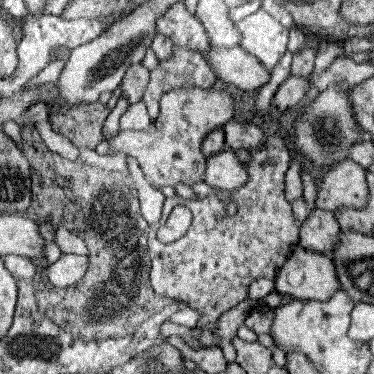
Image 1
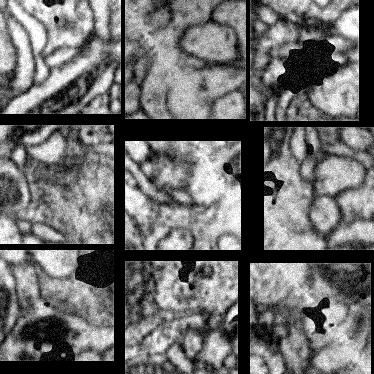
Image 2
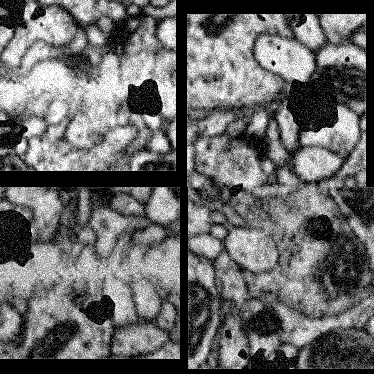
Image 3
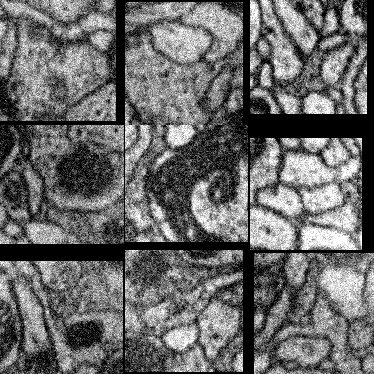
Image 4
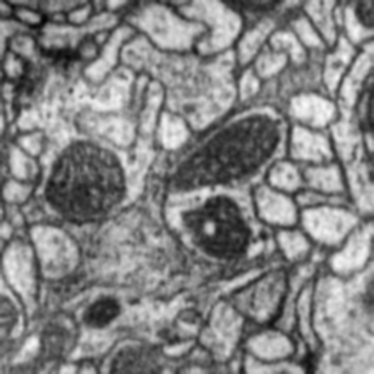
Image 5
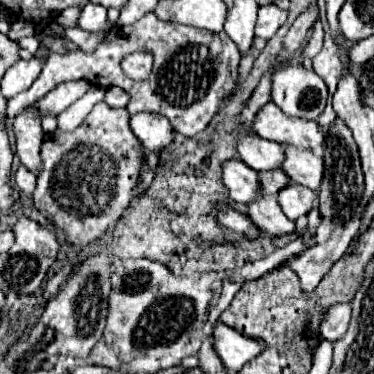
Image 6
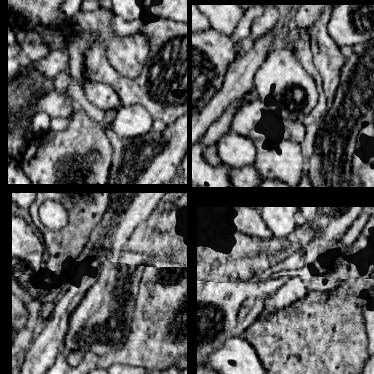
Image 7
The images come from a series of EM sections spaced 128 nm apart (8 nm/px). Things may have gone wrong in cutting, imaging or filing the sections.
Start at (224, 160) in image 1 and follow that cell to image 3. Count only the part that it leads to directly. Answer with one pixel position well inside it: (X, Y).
(5, 323)

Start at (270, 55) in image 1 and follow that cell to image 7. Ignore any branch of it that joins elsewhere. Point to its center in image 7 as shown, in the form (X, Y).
(182, 3)

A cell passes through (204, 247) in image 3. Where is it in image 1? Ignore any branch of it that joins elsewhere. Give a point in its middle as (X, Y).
(24, 269)

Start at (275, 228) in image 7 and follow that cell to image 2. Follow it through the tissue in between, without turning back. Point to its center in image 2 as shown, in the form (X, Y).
(335, 273)

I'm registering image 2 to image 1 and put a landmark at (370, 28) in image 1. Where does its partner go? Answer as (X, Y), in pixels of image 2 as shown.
(350, 18)

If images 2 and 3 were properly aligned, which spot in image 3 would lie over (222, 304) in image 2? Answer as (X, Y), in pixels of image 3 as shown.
(227, 113)

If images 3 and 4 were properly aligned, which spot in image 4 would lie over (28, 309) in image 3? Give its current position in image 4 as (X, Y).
(213, 132)

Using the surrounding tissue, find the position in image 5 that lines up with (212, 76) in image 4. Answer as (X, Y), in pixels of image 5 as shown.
(219, 74)

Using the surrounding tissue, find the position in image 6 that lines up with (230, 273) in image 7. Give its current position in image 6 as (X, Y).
(236, 252)

